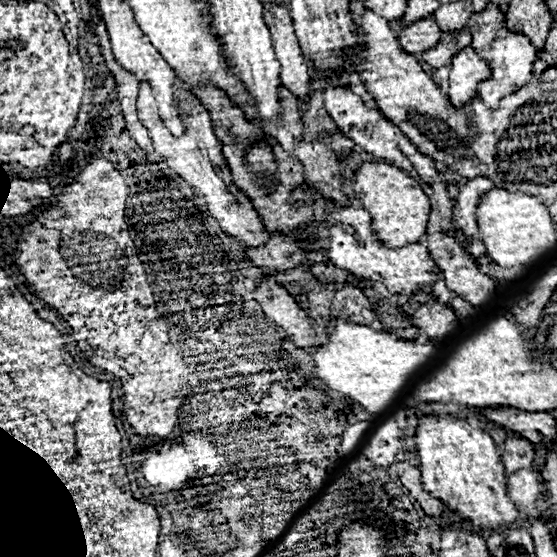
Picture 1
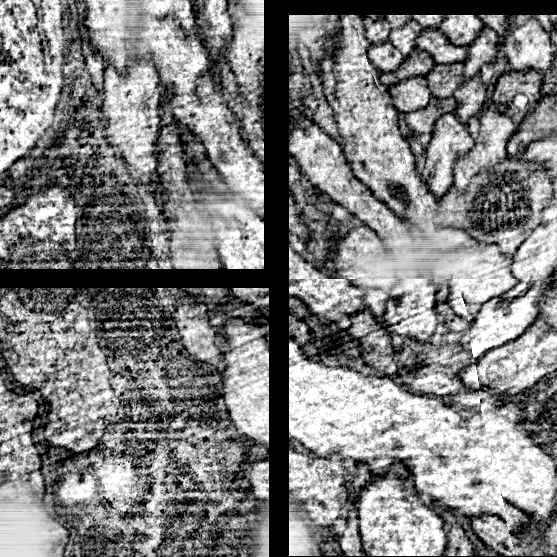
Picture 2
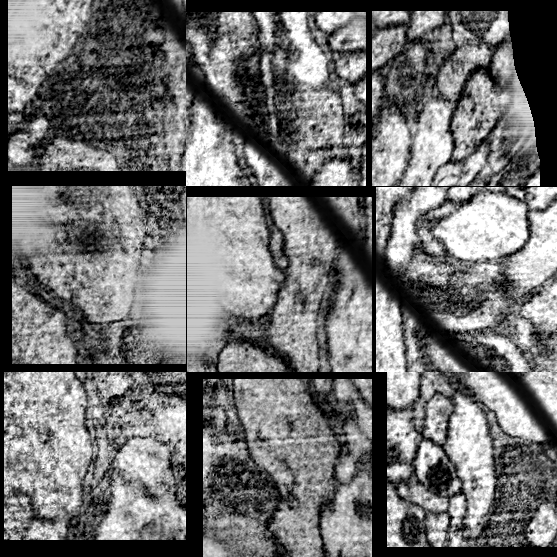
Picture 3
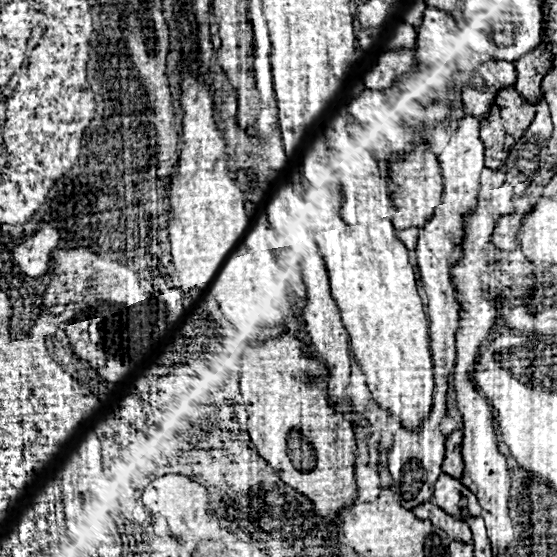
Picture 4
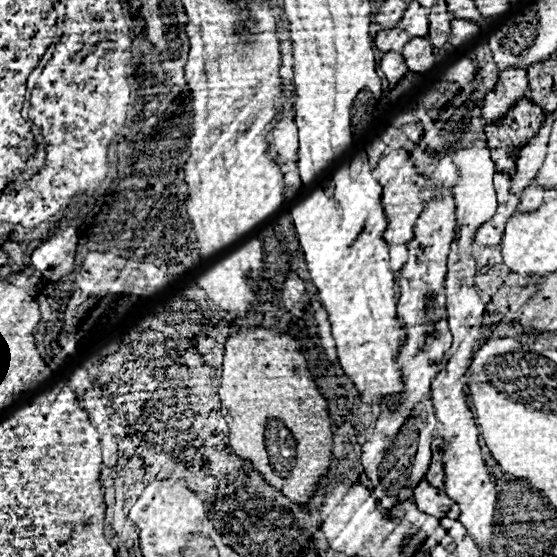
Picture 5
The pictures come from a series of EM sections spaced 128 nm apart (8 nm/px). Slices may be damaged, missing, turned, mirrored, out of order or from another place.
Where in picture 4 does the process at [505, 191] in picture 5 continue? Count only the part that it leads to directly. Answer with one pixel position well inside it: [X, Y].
[492, 181]

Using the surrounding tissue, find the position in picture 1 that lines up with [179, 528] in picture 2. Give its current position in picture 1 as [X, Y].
[274, 489]

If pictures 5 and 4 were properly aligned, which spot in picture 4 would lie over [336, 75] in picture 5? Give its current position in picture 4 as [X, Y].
[320, 80]

